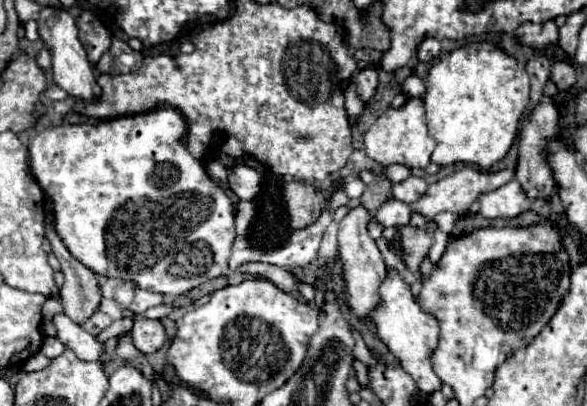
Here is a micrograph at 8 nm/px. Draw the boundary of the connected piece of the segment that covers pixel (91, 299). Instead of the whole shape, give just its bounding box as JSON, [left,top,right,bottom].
[45,214,103,324]

